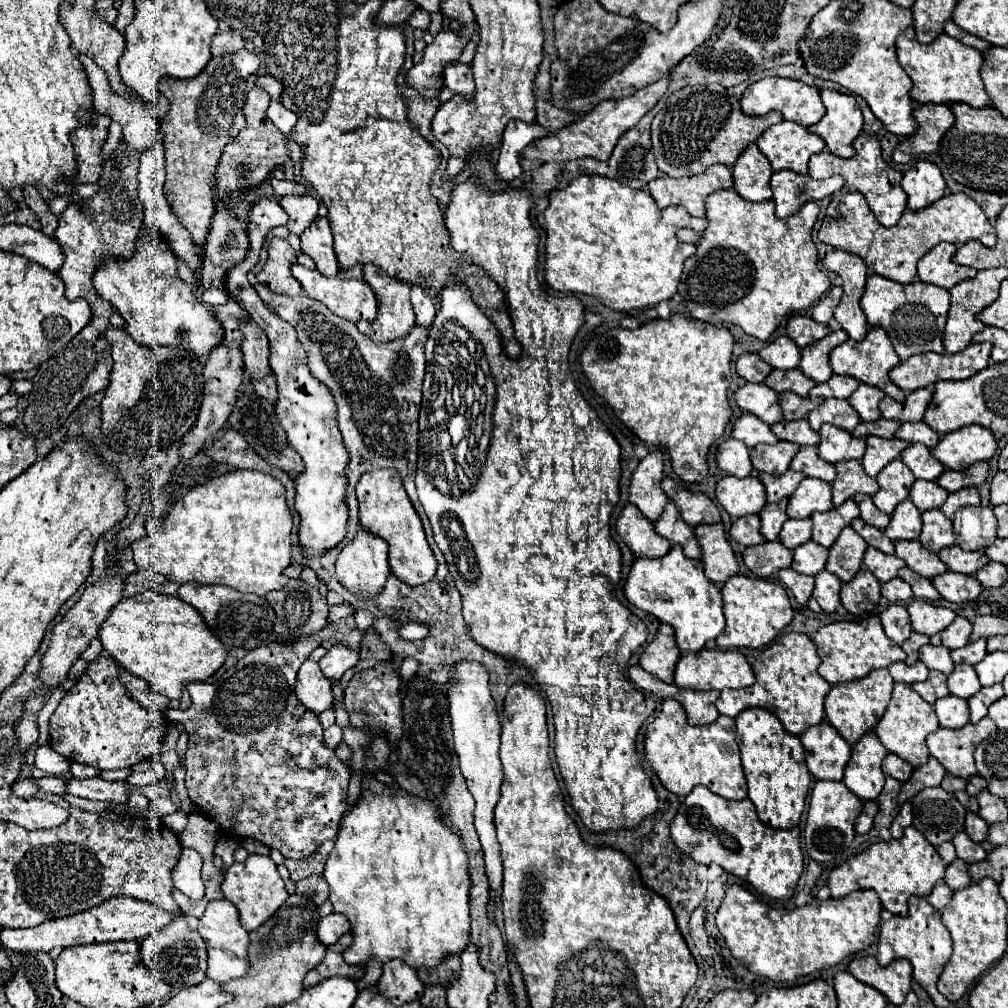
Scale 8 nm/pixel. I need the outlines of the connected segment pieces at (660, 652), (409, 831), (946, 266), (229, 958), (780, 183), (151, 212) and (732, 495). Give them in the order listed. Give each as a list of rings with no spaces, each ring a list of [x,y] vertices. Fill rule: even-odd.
[[[666,623],[660,625],[654,641],[642,651],[640,667],[652,675],[656,675],[664,683],[674,683],[674,669],[682,651],[676,647],[674,629]]]
[[[364,791],[364,797],[352,807],[352,811],[348,811],[342,817],[342,825],[338,831],[338,839],[336,839],[336,847],[330,853],[326,867],[324,867],[324,879],[330,887],[330,903],[334,907],[334,913],[342,913],[348,921],[350,921],[350,933],[354,943],[342,953],[346,963],[362,963],[366,965],[370,959],[376,959],[378,963],[388,963],[392,959],[402,959],[406,961],[412,969],[432,969],[436,965],[442,963],[444,957],[448,957],[450,953],[456,955],[460,951],[466,949],[468,945],[468,935],[470,935],[470,913],[468,913],[468,893],[470,893],[470,879],[466,873],[466,851],[462,849],[462,843],[458,841],[458,837],[448,831],[446,827],[442,827],[440,817],[436,813],[436,809],[418,797],[408,795],[406,791],[400,791],[400,795],[396,797],[388,797],[388,795],[376,795],[370,791]]]
[[[938,243],[934,249],[930,249],[918,261],[918,279],[944,289],[952,289],[960,281],[974,277],[976,271],[972,267],[956,265],[952,261],[954,251],[956,251],[956,245],[952,243]]]
[[[222,899],[222,901],[210,901],[206,905],[204,915],[200,917],[200,925],[198,925],[198,933],[206,943],[206,951],[208,951],[208,969],[206,969],[206,979],[212,979],[218,985],[224,985],[230,979],[242,977],[248,969],[248,953],[246,947],[250,943],[248,939],[248,931],[240,925],[238,919],[238,911],[236,907]]]
[[[778,171],[770,179],[770,187],[774,193],[772,201],[776,203],[776,215],[780,219],[786,219],[794,215],[804,203],[820,201],[834,191],[840,191],[844,187],[844,179],[840,175],[834,175],[818,181],[810,175],[800,175],[794,171]]]
[[[152,145],[142,157],[140,157],[140,167],[138,167],[138,199],[144,203],[144,223],[146,225],[154,225],[156,229],[160,229],[164,233],[164,237],[168,239],[172,251],[184,259],[184,263],[192,269],[192,271],[198,271],[200,269],[200,257],[196,253],[196,247],[190,239],[190,233],[182,227],[180,219],[174,215],[172,207],[168,205],[166,197],[164,197],[164,191],[162,191],[162,185],[164,185],[164,179],[166,179],[166,171],[164,171],[164,153],[162,153],[162,145]]]
[[[722,477],[716,485],[716,499],[732,519],[758,513],[766,503],[766,493],[758,477]]]

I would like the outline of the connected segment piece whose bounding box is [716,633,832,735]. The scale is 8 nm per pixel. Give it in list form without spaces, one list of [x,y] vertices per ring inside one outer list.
[[[788,633],[776,637],[754,661],[752,669],[756,683],[746,689],[722,689],[716,701],[720,715],[736,717],[740,711],[750,707],[762,707],[774,713],[788,733],[802,735],[808,727],[824,721],[824,697],[832,685],[818,675],[820,657],[816,645],[804,633]]]

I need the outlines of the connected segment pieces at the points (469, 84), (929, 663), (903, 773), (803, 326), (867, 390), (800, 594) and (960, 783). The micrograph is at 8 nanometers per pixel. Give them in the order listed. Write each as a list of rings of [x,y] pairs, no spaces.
[[[454,63],[446,67],[444,71],[444,85],[450,89],[452,95],[458,95],[466,101],[474,97],[474,77],[472,77],[472,67],[464,63]]]
[[[924,645],[920,647],[920,661],[928,667],[928,669],[934,669],[934,671],[940,671],[944,675],[952,673],[954,669],[954,661],[950,657],[950,649],[942,647],[942,645]]]
[[[888,753],[888,755],[884,757],[884,761],[882,761],[882,771],[884,771],[884,775],[890,775],[890,777],[898,779],[900,783],[904,783],[904,781],[908,781],[910,775],[912,775],[912,765],[906,763],[904,759],[900,759],[898,755]]]
[[[792,315],[786,323],[786,333],[798,347],[806,347],[808,343],[814,341],[812,333],[816,327],[820,327],[820,323],[816,323],[814,319],[804,315]]]
[[[860,385],[850,397],[848,403],[856,409],[862,421],[874,421],[880,419],[880,409],[878,403],[884,397],[884,393],[878,387],[872,385]]]
[[[782,569],[778,573],[778,579],[784,587],[788,587],[794,595],[794,599],[800,603],[800,605],[806,605],[810,595],[812,595],[812,589],[814,589],[814,577],[806,577],[806,575],[800,575],[800,573],[794,573],[792,569]]]
[[[946,775],[940,787],[946,789],[946,791],[950,791],[950,793],[962,791],[962,789],[966,789],[966,779],[960,779],[960,777],[954,777],[954,775]]]

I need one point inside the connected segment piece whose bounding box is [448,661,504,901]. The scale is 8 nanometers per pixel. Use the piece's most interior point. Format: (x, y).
(475, 723)

